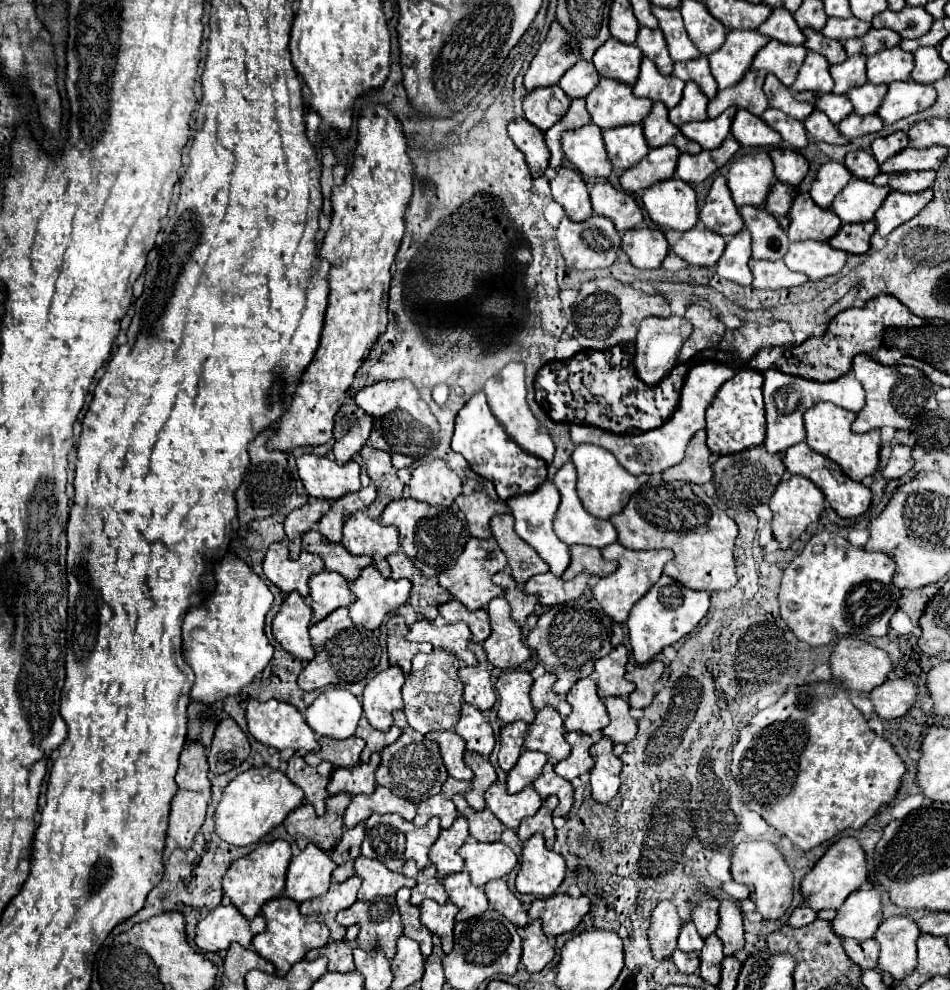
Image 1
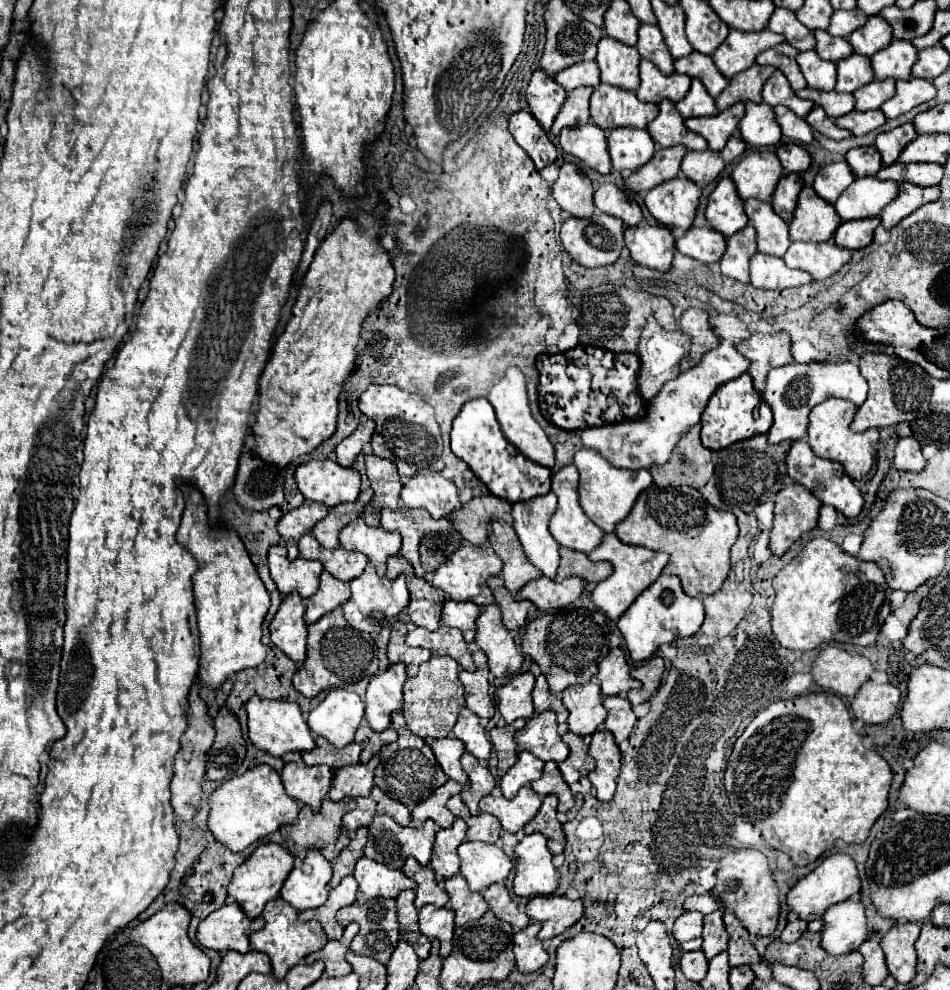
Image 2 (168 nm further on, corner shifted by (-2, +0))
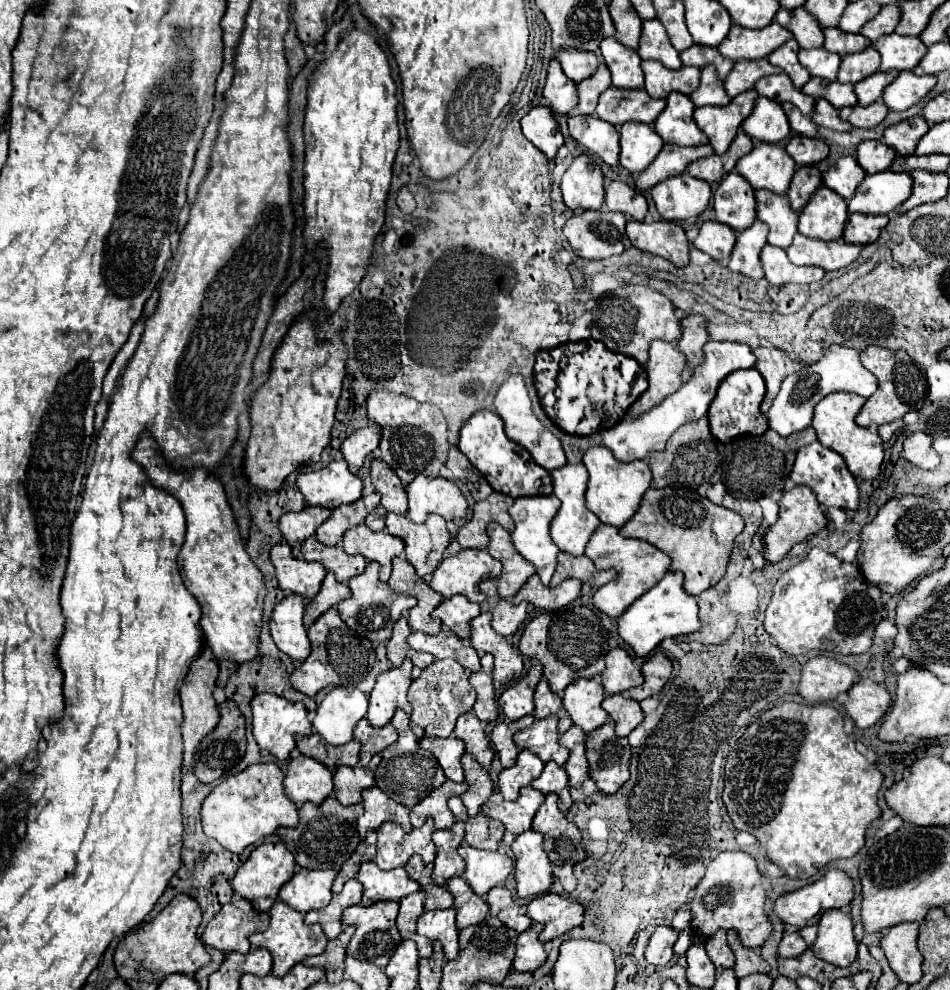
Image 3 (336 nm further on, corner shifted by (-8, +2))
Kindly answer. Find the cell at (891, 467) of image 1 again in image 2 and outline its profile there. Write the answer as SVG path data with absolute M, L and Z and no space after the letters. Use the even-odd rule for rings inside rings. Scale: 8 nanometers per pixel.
M902 438L896 444L896 456L894 456L894 468L896 470L908 470L908 472L920 472L926 466L926 458L922 456L920 442L914 438Z

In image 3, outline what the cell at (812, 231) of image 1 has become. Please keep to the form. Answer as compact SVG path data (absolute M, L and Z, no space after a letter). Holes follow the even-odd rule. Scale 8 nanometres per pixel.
M818 186L810 202L800 212L798 232L808 238L818 240L836 240L844 232L848 220L846 202L842 196L836 196L830 188Z

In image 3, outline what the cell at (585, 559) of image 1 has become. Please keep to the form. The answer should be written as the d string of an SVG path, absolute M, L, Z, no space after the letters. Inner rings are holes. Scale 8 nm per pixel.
M566 552L558 554L558 568L550 580L550 586L558 586L566 578L578 578L584 584L600 588L604 582L610 582L616 576L614 570L598 570L590 558L572 556Z

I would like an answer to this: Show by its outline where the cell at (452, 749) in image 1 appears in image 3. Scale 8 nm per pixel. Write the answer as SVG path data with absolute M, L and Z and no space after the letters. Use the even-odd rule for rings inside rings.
M456 736L422 738L420 746L424 750L430 750L438 758L448 780L464 782L464 770L462 770L462 764L460 764L460 758L464 754L464 744L460 744L460 738L456 738Z

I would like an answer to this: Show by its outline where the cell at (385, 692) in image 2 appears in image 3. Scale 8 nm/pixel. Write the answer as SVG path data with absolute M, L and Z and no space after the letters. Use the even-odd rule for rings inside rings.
M404 660L402 666L390 668L378 676L374 690L370 692L370 706L366 714L372 726L386 726L398 708L410 714L410 702L406 698L412 682L410 672L412 660Z

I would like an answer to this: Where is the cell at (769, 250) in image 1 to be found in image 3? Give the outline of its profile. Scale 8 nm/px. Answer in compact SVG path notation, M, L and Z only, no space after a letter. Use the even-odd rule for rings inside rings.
M758 190L756 214L762 222L770 226L768 244L786 250L792 244L794 234L798 232L798 214L792 212L788 198L768 192L768 190Z

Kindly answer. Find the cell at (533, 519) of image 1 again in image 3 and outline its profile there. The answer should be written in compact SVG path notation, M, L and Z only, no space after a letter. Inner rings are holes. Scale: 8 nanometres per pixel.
M550 494L550 496L534 496L534 498L530 498L530 496L528 498L516 498L512 508L510 508L510 516L512 516L514 524L516 524L516 528L512 532L512 542L514 542L516 550L528 562L534 564L534 568L540 574L544 584L550 582L550 578L552 578L552 574L556 570L556 562L558 562L556 556L560 552L558 546L550 538L550 522L556 516L558 508L560 508L560 500L554 494Z

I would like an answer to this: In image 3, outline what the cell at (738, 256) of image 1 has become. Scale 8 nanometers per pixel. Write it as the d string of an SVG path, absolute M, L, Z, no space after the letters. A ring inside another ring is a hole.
M756 220L750 228L742 230L738 234L736 246L730 254L728 268L732 268L732 272L740 272L752 280L764 278L764 272L760 266L760 250L766 244L766 236L768 236L768 226L760 220Z

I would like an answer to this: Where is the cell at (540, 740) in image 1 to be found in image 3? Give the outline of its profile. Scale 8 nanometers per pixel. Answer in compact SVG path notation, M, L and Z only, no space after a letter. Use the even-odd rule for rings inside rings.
M546 716L536 718L532 726L516 732L514 744L518 750L530 750L534 752L542 762L556 762L562 766L568 760L570 750L558 742L558 716Z

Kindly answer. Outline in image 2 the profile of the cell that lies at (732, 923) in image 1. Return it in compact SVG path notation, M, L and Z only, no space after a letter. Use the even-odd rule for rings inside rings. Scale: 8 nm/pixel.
M732 912L724 914L724 924L726 930L730 934L730 942L728 942L728 956L730 956L730 968L736 966L750 966L750 964L758 964L760 956L756 952L756 948L752 946L748 932L742 928L742 924L736 920L736 916Z

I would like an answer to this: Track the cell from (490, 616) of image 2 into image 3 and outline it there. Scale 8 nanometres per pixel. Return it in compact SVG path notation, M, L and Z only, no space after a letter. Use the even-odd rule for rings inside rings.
M484 610L480 616L476 616L470 624L472 636L470 644L480 652L490 652L494 656L494 680L508 684L512 680L518 680L524 670L524 662L518 650L512 648L512 644L498 632L492 630L492 614Z

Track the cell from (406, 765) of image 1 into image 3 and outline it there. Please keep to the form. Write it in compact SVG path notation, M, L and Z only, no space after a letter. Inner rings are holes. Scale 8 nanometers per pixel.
M398 710L398 712L394 714L392 724L394 724L394 728L398 730L398 736L400 736L400 738L396 740L396 744L388 746L388 748L382 752L382 762L380 762L378 770L376 770L376 786L378 786L380 790L384 790L392 800L396 800L396 802L400 802L400 804L412 808L412 806L416 806L418 802L422 802L432 790L440 788L440 786L446 782L446 776L444 776L442 766L440 766L438 760L434 758L434 754L428 752L428 750L422 750L422 748L418 746L418 738L416 738L416 734L410 730L410 726L408 726L408 724L410 724L410 722L408 722L408 716L406 716L402 710Z

